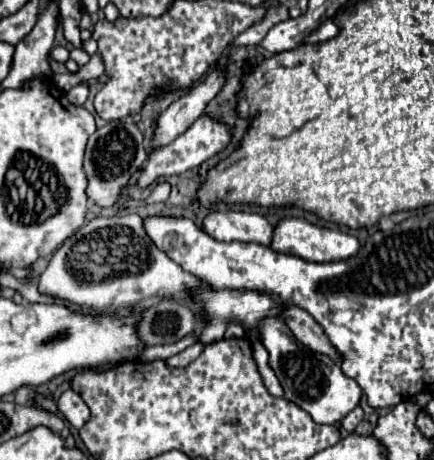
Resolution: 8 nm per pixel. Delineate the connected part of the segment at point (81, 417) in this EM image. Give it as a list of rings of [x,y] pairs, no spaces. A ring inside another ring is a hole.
[[[68,389],[68,391],[64,391],[62,395],[60,395],[60,399],[56,401],[56,405],[58,405],[58,411],[70,421],[70,425],[74,425],[76,429],[80,429],[86,421],[88,421],[88,417],[90,417],[90,409],[88,409],[88,405],[82,401],[82,397],[78,395],[78,393],[74,393],[72,389]]]

